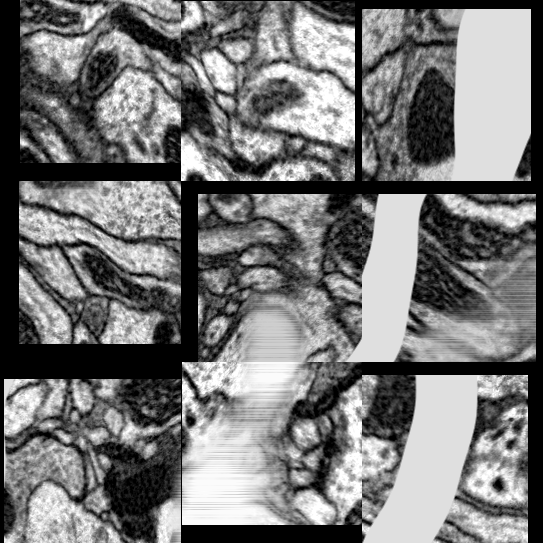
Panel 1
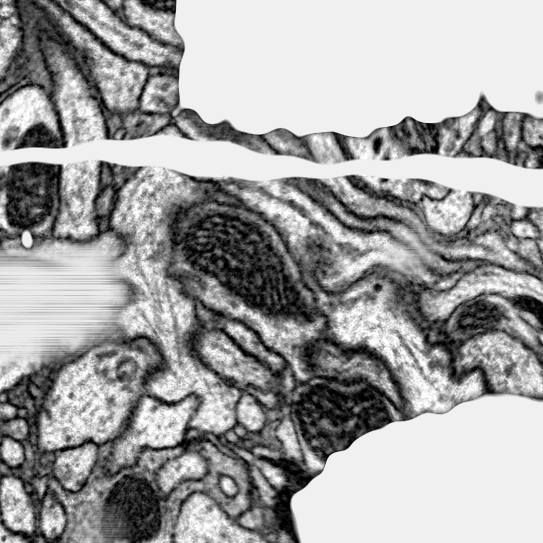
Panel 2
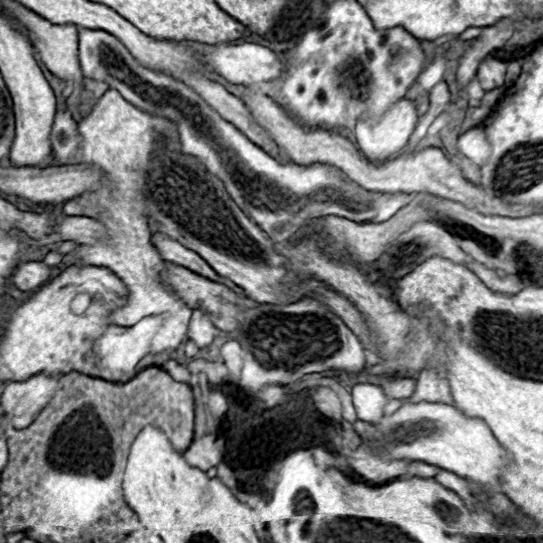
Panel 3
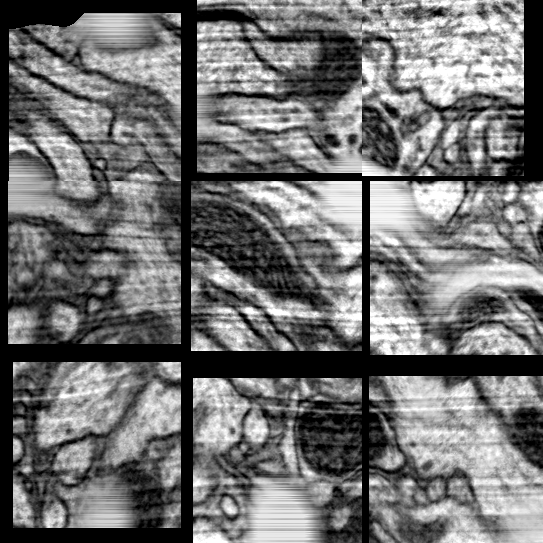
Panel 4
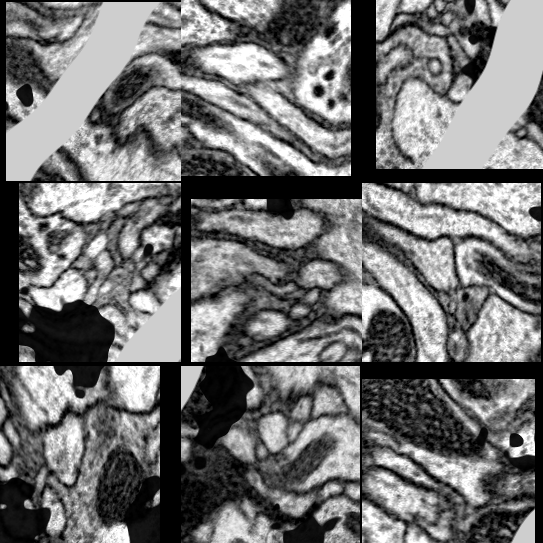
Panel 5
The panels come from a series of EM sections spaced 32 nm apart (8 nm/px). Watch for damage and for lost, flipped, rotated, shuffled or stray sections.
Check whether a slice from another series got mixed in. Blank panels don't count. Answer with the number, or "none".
none

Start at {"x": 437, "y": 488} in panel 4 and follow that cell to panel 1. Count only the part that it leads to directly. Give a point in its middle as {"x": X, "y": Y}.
{"x": 238, "y": 50}

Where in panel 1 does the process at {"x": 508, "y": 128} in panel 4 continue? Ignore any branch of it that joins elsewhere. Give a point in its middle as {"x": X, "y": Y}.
{"x": 305, "y": 433}

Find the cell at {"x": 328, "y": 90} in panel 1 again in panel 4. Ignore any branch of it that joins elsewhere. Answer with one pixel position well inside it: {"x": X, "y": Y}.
{"x": 428, "y": 534}

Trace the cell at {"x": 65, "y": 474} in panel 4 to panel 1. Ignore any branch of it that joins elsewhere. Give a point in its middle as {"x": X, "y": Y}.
{"x": 378, "y": 92}

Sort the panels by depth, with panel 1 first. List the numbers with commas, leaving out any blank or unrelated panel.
1, 3, 5, 2, 4

